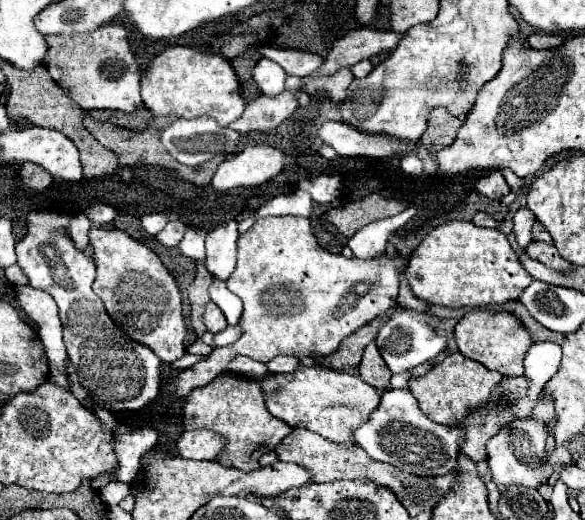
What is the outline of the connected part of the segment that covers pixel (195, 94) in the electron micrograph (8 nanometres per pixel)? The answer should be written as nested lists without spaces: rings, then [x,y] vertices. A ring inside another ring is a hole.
[[[180,45],[168,47],[154,57],[142,79],[142,101],[154,115],[176,115],[182,119],[208,115],[222,127],[236,121],[244,111],[240,83],[232,65],[220,55]]]

